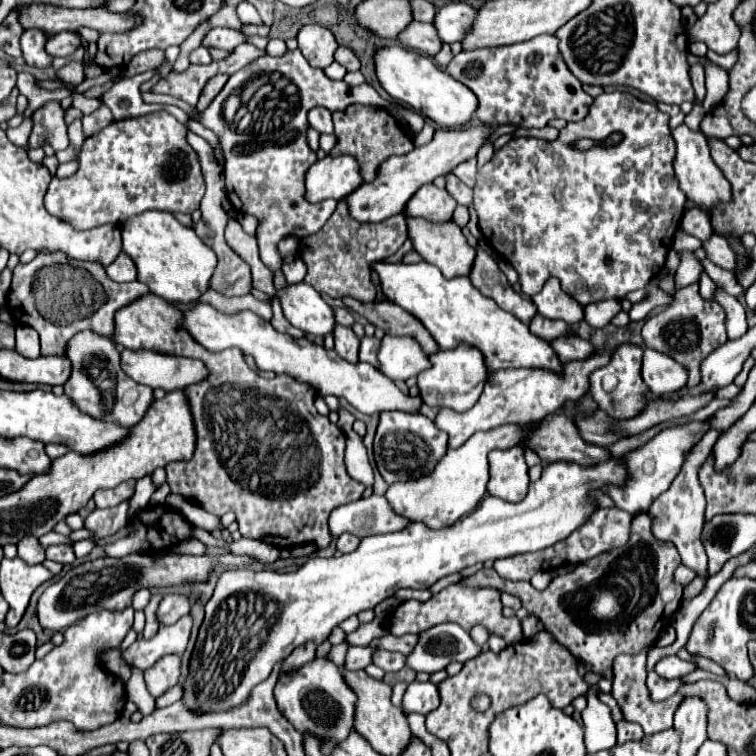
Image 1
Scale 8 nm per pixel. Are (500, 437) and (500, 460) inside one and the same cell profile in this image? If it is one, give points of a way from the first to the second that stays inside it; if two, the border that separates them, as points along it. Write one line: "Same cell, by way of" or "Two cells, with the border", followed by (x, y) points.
Two cells, with the border (487, 494), (487, 484), (489, 481), (489, 454), (492, 451), (510, 449), (510, 447), (514, 447), (514, 445), (519, 444)

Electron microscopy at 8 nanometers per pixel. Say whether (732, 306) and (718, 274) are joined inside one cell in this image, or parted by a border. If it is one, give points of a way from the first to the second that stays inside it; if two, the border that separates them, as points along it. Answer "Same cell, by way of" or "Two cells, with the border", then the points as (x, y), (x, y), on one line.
Two cells, with the border (719, 288), (722, 288), (724, 291), (726, 291), (727, 294), (736, 296), (738, 298)

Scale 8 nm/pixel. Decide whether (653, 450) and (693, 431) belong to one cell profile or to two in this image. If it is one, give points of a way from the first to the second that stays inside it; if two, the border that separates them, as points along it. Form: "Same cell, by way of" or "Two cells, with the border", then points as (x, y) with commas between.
Same cell, by way of (672, 443)

